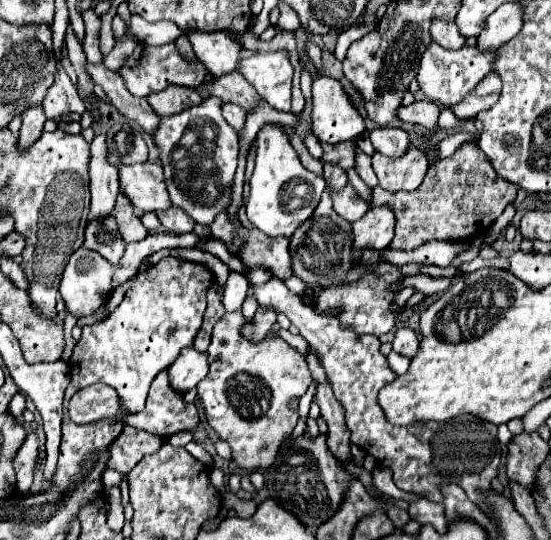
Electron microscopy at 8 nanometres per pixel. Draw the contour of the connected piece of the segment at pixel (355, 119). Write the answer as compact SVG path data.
M319 75L313 79L313 109L311 131L319 141L339 143L359 137L365 123L357 109L351 105L337 79Z

